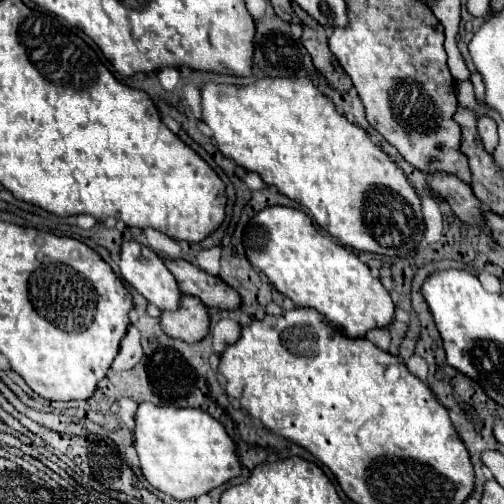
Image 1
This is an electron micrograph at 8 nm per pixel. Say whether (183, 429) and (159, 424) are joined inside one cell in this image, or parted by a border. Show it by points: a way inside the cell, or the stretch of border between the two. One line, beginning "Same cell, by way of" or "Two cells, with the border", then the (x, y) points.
Same cell, by way of (170, 431)

